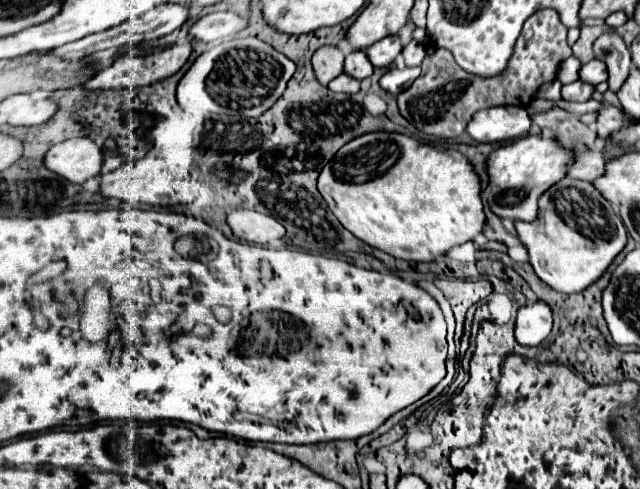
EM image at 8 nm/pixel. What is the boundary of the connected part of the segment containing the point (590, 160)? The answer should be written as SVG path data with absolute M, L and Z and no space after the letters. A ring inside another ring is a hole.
M552 107L544 113L534 113L532 119L536 123L544 123L542 127L550 127L564 147L572 147L576 151L576 163L570 167L568 177L594 181L596 177L604 175L606 161L602 149L596 145L596 133L582 121L560 107Z

